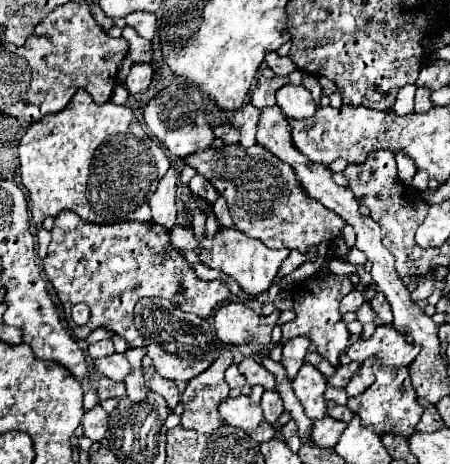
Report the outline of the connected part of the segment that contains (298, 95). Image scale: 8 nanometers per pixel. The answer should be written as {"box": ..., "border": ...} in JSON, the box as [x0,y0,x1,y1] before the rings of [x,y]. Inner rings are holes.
{"box":[277,84,317,118],"border":[[[285,84],[277,92],[277,104],[285,112],[287,118],[309,118],[313,116],[317,104],[311,96],[311,92],[305,86],[295,86],[295,84]]]}

